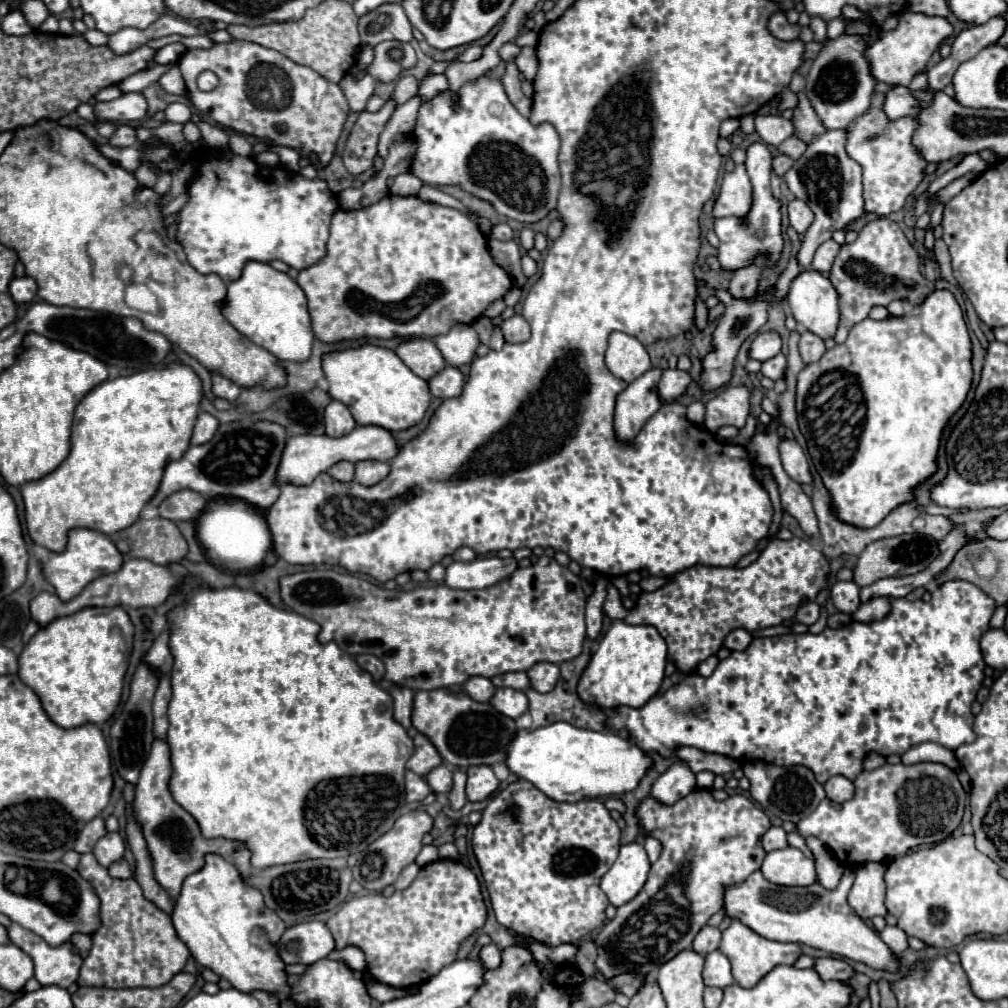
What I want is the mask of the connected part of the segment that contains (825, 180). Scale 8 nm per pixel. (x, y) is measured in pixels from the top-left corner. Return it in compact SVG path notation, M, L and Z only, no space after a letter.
M846 129L826 131L824 135L816 137L806 149L806 153L794 163L794 167L786 171L784 179L788 181L788 187L794 197L802 199L814 211L814 221L804 233L802 245L796 253L800 267L808 267L820 243L828 241L836 229L844 229L848 223L852 223L864 213L862 167L858 167L858 163L854 163L854 159L846 155Z

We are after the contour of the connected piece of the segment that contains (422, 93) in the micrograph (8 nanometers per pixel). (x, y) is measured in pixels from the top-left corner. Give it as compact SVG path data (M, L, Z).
M428 73L418 87L418 97L422 99L422 103L428 103L430 99L434 99L434 95L440 95L442 91L448 89L448 79L444 73Z

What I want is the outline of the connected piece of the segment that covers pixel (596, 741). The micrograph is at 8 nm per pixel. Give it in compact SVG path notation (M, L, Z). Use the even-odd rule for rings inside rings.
M558 721L536 731L518 731L506 753L506 767L518 777L534 783L554 801L574 803L586 797L596 799L634 791L642 777L654 767L654 759L636 743L612 731L598 733Z

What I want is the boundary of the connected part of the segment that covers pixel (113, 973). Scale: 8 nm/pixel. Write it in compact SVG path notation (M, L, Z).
M86 853L80 857L78 873L92 885L100 899L100 929L92 933L92 949L88 957L84 959L84 965L80 969L78 985L92 985L92 987L160 987L166 985L176 973L180 973L186 965L186 959L190 957L188 947L178 939L170 915L166 915L162 909L154 907L144 895L142 887L136 879L114 879L110 877L108 869L102 867L92 853Z

